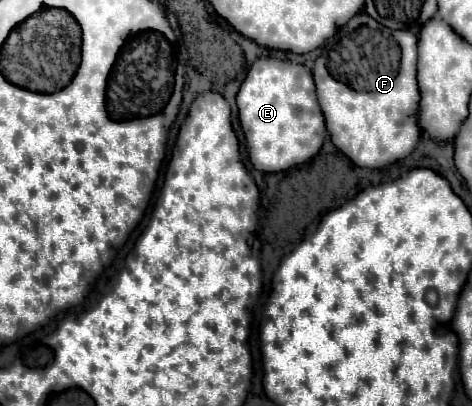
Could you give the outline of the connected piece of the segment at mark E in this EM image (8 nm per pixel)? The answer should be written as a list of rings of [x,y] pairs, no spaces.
[[[275,57],[257,59],[251,65],[239,89],[237,109],[239,109],[239,121],[241,121],[247,147],[249,147],[249,159],[261,171],[287,171],[293,165],[301,165],[309,161],[313,155],[317,155],[327,135],[325,119],[323,119],[323,113],[319,109],[317,95],[315,95],[315,83],[313,83],[311,69],[301,63],[293,63],[289,59],[275,59]]]

